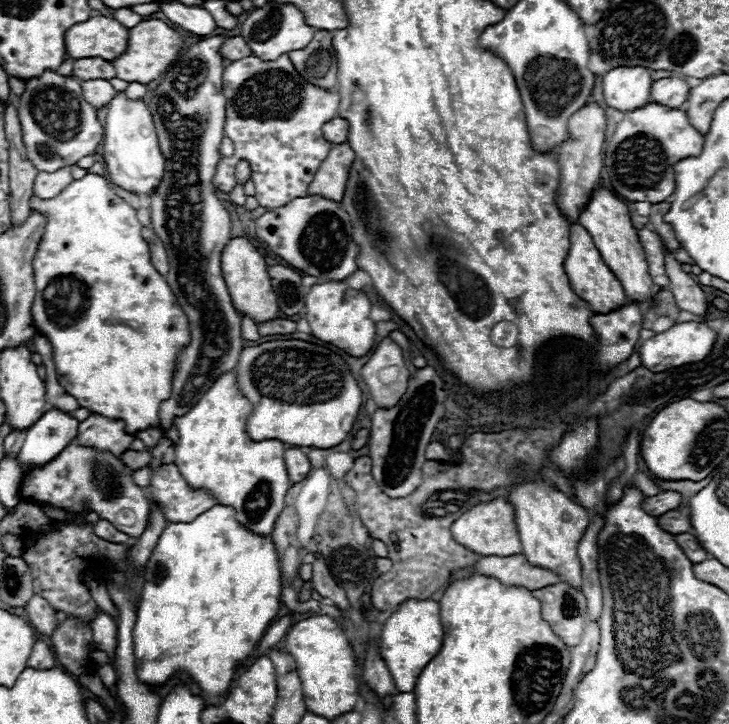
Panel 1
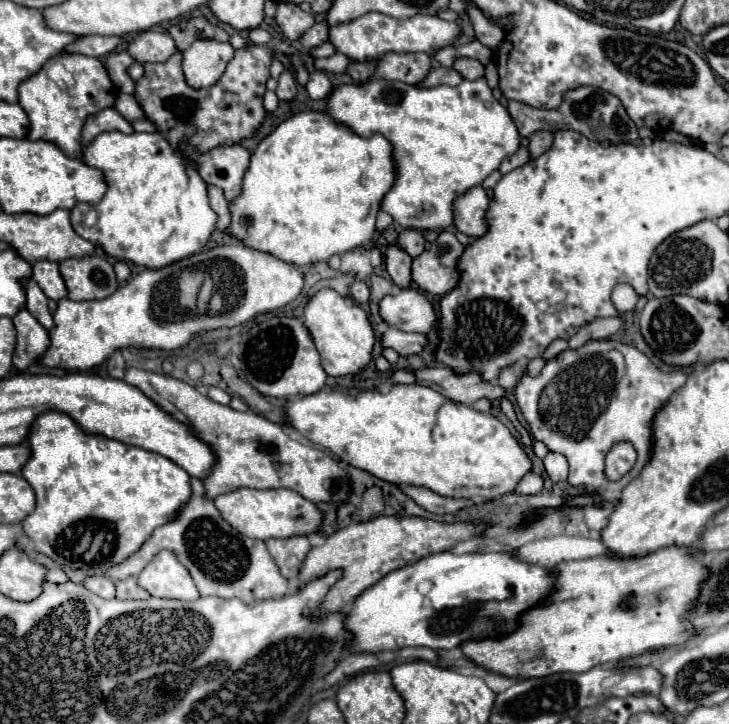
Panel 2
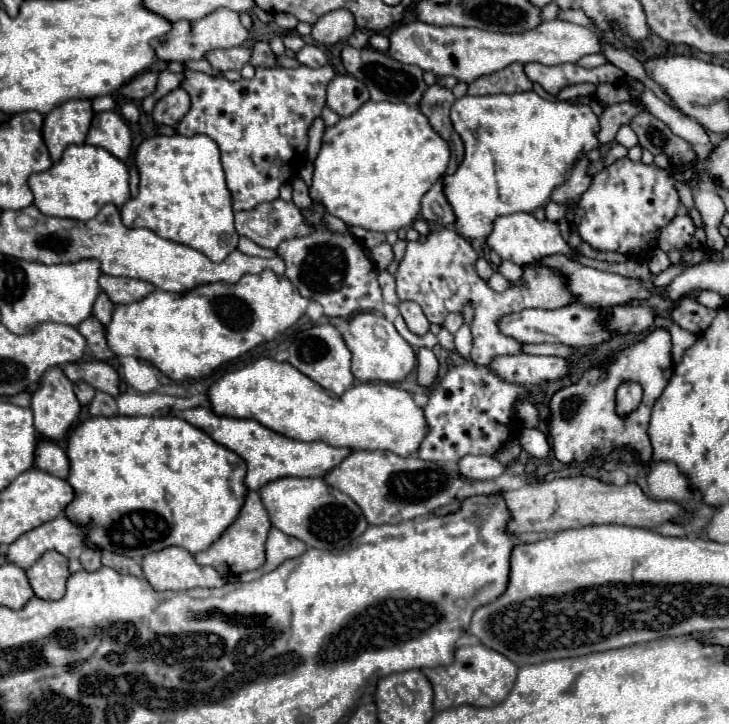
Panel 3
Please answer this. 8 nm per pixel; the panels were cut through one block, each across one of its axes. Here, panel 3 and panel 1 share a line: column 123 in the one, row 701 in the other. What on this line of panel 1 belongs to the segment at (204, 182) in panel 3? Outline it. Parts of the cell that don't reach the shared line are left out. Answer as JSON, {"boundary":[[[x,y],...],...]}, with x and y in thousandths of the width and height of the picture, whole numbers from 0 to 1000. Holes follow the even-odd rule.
{"boundary":[[[296,696],[263,721],[233,721],[217,743],[203,779],[184,862],[189,936],[222,948],[250,928],[274,945],[283,972],[305,970],[321,936],[321,923],[346,903],[384,840],[387,793],[373,740],[343,735],[324,718],[318,699]]]}

